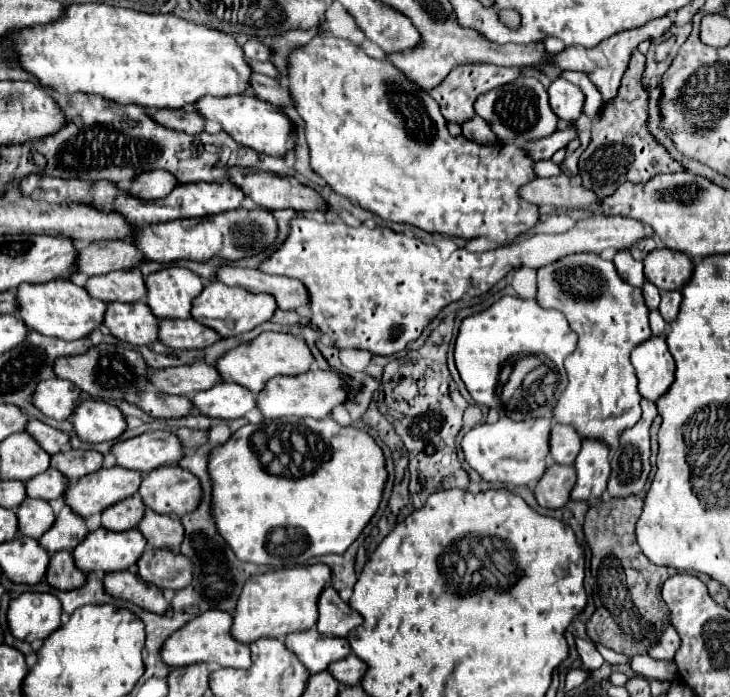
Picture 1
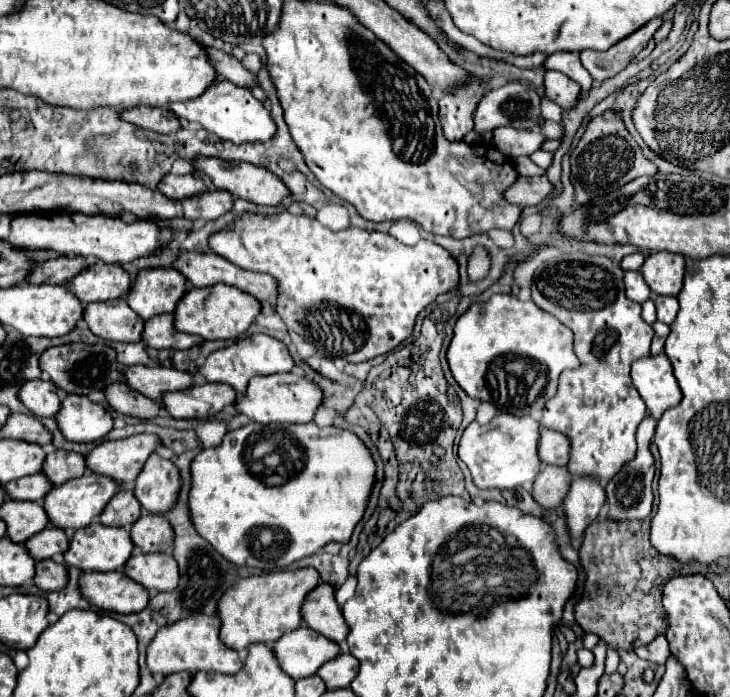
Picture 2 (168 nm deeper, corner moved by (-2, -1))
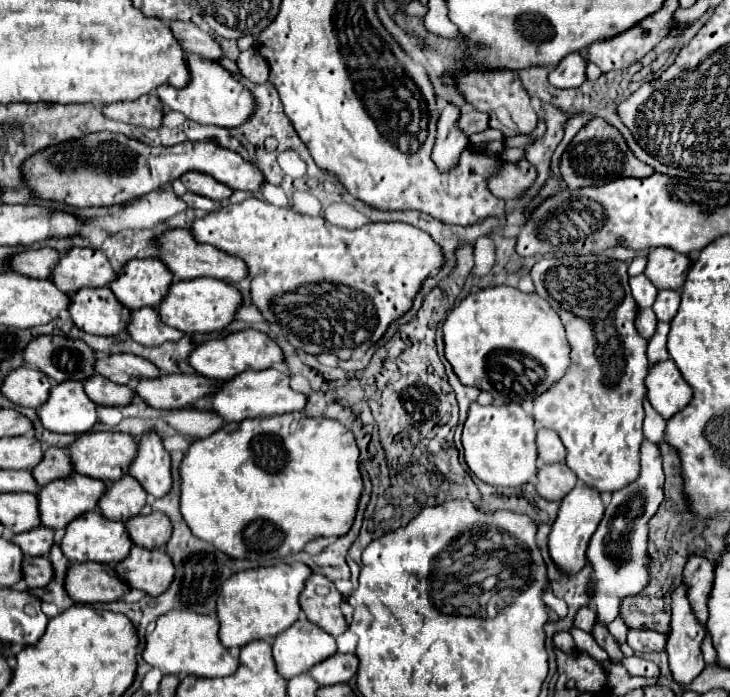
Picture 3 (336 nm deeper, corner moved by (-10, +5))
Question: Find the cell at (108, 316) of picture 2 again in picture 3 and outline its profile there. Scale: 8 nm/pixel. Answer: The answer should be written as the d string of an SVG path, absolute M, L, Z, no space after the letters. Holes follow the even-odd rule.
M103 286L103 288L81 288L75 294L69 294L69 314L71 320L77 328L81 328L87 334L95 334L95 336L113 336L115 332L125 330L123 324L127 324L127 316L129 316L129 308L123 308L119 304L119 300L115 300L113 292Z

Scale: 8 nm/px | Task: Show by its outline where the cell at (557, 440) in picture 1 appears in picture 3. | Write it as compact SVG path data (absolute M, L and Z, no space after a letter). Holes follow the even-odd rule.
M541 428L537 432L537 454L539 454L539 460L545 464L565 460L565 448L563 448L559 436L555 436L555 432L551 432L547 428Z

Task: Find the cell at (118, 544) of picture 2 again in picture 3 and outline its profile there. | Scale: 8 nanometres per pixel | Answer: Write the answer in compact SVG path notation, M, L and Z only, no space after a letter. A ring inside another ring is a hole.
M89 510L67 524L65 536L61 540L61 550L71 562L119 562L131 550L131 540L121 522L103 518L97 510Z

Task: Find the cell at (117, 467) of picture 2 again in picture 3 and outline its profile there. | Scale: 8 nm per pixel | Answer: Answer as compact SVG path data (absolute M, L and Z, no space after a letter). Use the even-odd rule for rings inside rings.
M85 432L77 436L77 440L69 446L69 458L73 470L83 476L103 480L105 484L119 480L121 476L127 474L127 468L135 458L135 452L137 452L137 442L123 432Z

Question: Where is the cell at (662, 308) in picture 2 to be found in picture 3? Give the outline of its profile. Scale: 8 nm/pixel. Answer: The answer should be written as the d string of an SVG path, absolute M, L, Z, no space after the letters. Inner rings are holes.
M659 290L657 300L653 304L653 312L659 322L671 322L673 316L677 314L681 296L677 290Z

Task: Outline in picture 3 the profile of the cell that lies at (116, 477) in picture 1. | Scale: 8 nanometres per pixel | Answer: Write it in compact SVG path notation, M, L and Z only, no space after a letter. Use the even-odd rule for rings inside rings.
M73 474L69 478L53 480L37 494L41 524L51 530L65 528L75 516L97 508L97 500L103 492L105 484L91 480L89 476Z

